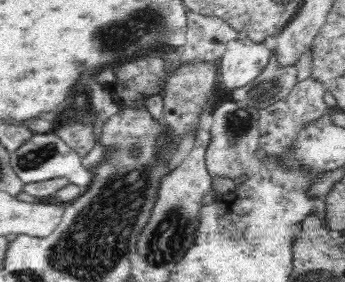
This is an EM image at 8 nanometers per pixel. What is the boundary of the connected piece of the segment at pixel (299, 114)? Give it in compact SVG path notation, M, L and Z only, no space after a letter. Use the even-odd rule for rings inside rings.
M315 77L300 80L291 92L281 100L259 110L259 150L270 155L279 155L293 142L298 130L307 122L316 119L327 109L323 96L327 94L327 87Z

